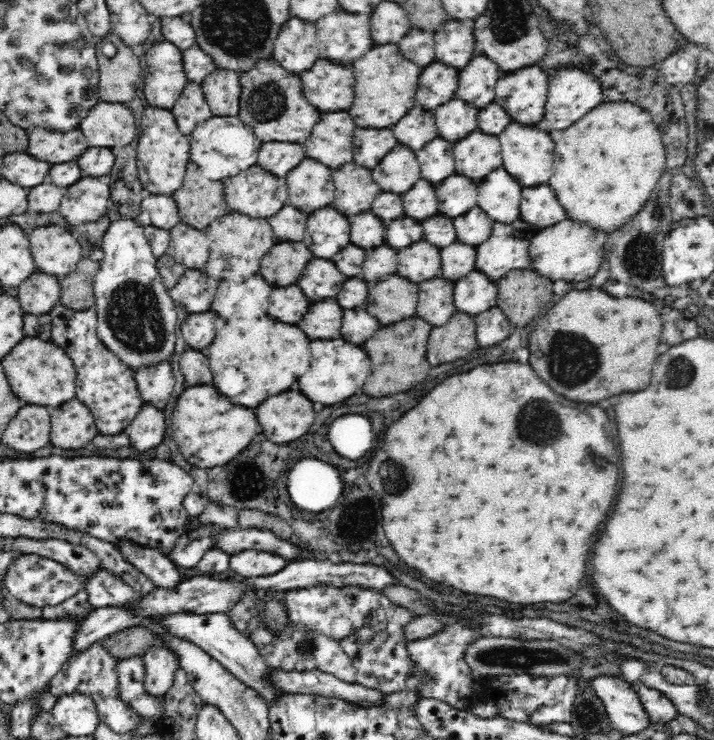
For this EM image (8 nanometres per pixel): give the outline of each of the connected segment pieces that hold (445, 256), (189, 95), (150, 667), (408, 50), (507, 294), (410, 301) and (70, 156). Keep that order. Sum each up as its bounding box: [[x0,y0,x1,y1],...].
[[440,241,476,282],[171,81,213,135],[142,647,178,697],[398,27,434,66],[496,269,554,330],[366,274,418,324],[28,127,88,164]]

